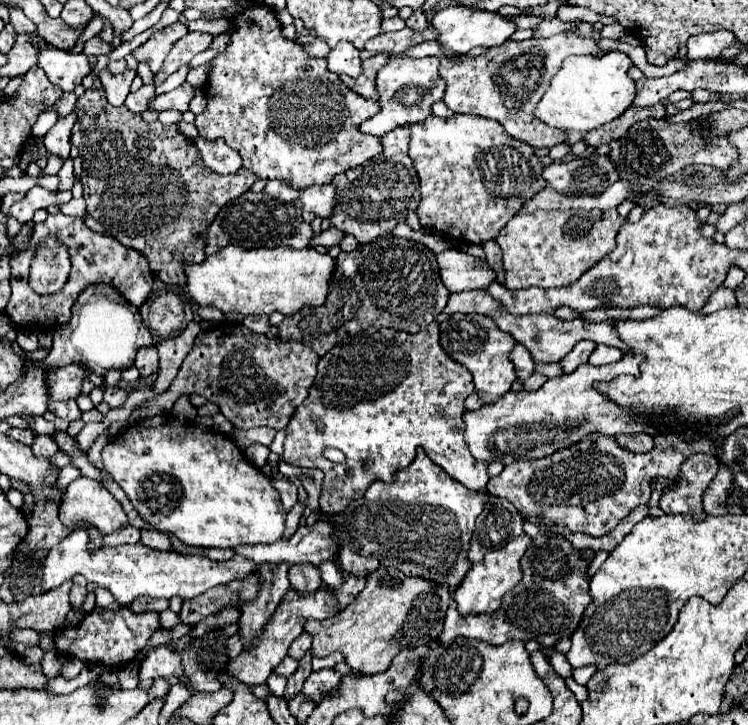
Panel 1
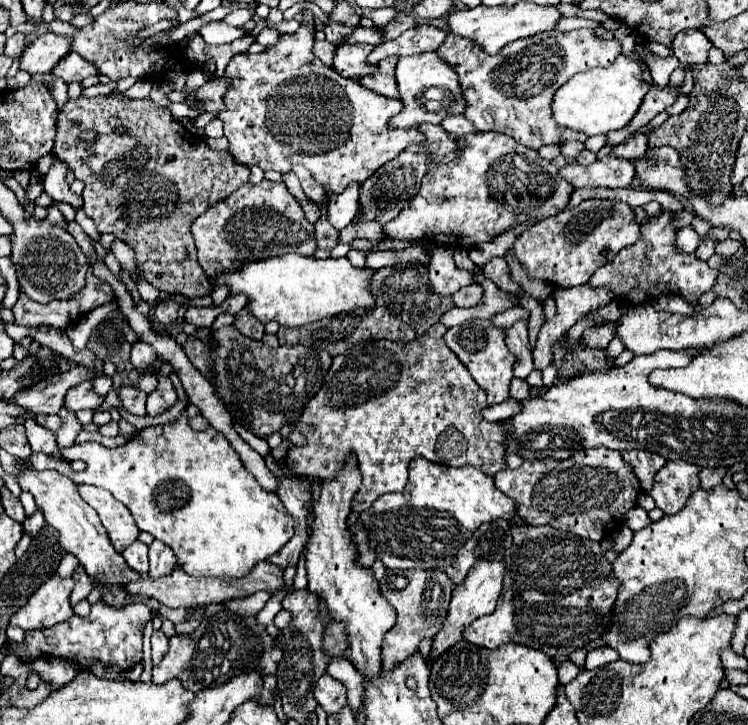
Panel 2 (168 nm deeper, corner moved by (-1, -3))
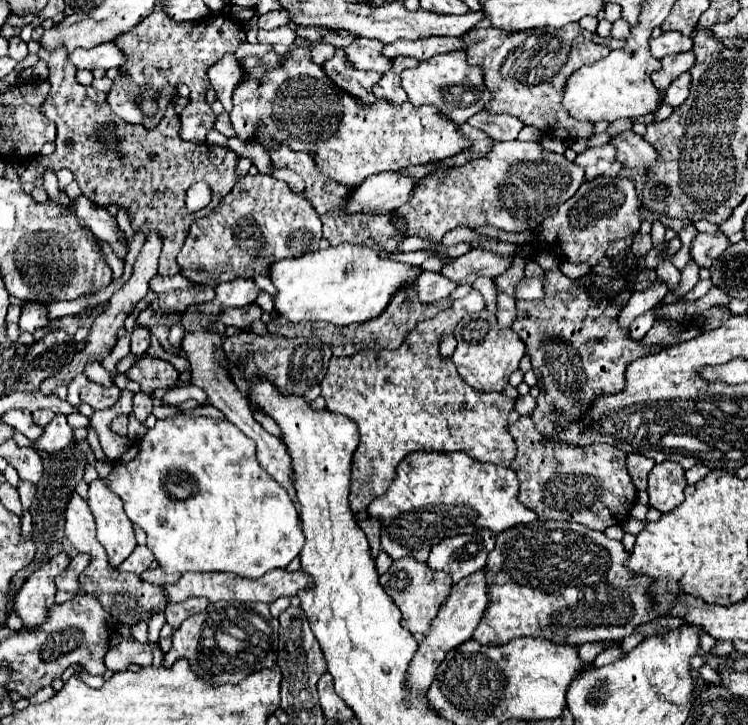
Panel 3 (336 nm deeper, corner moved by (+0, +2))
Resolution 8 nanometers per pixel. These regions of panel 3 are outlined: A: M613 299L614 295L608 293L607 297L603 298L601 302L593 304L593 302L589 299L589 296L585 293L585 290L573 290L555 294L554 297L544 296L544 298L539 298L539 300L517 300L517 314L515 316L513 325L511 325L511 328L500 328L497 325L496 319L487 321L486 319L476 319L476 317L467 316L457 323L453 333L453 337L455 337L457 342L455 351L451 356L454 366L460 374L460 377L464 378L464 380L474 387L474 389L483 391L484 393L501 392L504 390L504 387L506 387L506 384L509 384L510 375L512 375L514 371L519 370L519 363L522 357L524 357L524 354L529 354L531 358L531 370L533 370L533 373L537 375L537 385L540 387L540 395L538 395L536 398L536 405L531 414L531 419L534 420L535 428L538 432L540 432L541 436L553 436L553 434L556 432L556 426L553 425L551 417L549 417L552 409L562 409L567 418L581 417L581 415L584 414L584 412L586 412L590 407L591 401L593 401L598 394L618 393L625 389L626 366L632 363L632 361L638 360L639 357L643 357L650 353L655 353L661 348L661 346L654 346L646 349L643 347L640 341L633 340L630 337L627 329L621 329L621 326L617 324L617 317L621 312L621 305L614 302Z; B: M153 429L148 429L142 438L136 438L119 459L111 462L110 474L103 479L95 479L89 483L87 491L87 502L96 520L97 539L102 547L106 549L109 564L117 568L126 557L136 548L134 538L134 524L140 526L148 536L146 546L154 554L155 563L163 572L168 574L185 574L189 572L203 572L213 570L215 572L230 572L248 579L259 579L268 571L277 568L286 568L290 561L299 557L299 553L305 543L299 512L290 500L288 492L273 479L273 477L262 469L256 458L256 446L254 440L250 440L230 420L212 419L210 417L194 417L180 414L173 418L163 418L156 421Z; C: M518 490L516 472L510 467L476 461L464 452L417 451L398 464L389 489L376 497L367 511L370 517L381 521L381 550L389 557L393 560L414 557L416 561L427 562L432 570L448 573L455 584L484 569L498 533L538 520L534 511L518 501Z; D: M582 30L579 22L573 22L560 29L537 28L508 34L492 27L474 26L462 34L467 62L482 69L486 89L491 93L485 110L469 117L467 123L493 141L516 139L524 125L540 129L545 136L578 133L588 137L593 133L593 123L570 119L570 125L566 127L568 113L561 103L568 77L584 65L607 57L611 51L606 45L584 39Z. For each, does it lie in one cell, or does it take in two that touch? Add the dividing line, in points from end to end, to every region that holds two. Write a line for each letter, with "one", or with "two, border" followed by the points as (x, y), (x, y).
A: two, border (510, 328), (524, 344), (527, 353)
B: two, border (101, 479), (121, 500), (125, 514), (133, 524)
C: two, border (496, 534), (489, 528), (478, 528), (470, 533), (444, 537), (429, 549), (427, 561)
D: two, border (484, 111), (494, 114), (510, 114), (523, 125)

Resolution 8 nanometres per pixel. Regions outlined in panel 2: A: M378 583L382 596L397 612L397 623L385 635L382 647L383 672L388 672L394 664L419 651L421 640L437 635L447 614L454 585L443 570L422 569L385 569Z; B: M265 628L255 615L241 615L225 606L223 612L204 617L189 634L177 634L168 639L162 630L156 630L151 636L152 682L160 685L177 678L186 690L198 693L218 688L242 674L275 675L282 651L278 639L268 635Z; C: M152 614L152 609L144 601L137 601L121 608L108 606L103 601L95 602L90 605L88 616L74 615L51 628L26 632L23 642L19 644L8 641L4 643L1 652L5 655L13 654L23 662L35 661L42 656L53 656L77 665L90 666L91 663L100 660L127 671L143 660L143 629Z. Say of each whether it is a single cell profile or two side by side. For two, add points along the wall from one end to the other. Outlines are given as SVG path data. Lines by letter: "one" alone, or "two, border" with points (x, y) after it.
A: one
B: two, border (168, 639), (167, 651), (158, 664), (153, 667)
C: one

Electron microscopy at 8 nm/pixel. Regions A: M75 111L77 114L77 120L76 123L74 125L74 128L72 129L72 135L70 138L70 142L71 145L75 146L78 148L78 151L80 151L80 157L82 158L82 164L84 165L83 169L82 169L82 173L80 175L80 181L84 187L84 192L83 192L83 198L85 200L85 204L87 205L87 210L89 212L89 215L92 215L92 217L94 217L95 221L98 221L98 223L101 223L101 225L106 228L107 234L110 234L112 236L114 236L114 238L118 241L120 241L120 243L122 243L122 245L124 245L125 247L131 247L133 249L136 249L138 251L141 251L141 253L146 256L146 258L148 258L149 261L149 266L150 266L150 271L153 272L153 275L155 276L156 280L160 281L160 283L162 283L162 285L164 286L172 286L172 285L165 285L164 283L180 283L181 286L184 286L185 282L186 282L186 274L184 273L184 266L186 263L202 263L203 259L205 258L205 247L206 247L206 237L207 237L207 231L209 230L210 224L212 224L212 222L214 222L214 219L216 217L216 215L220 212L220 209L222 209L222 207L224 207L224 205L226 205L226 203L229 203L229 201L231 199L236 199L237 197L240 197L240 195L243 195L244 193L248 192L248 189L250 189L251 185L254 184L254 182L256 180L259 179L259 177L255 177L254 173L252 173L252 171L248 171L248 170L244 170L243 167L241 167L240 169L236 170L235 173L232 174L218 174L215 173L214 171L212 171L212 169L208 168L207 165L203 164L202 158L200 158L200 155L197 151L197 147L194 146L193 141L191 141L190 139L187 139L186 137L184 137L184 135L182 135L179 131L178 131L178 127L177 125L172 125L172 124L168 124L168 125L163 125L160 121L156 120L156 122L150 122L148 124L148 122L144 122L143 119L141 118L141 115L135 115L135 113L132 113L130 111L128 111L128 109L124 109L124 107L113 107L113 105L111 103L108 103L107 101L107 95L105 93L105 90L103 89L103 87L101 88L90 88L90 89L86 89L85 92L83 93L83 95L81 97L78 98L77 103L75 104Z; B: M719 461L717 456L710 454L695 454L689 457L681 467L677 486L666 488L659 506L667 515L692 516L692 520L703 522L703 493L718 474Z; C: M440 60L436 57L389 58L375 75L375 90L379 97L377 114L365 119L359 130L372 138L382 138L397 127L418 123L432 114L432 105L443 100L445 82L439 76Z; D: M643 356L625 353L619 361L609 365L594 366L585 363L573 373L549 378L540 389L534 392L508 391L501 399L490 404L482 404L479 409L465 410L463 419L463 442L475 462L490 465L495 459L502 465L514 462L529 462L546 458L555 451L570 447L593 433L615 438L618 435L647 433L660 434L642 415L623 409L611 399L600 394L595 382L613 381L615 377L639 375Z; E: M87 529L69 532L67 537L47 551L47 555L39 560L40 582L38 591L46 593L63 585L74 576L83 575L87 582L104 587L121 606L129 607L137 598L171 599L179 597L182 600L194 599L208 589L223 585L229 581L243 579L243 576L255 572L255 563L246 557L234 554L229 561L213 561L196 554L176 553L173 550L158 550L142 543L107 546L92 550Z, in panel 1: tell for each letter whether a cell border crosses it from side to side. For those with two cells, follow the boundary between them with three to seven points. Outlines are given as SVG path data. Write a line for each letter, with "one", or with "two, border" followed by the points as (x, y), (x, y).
A: one
B: one
C: one
D: one
E: one

